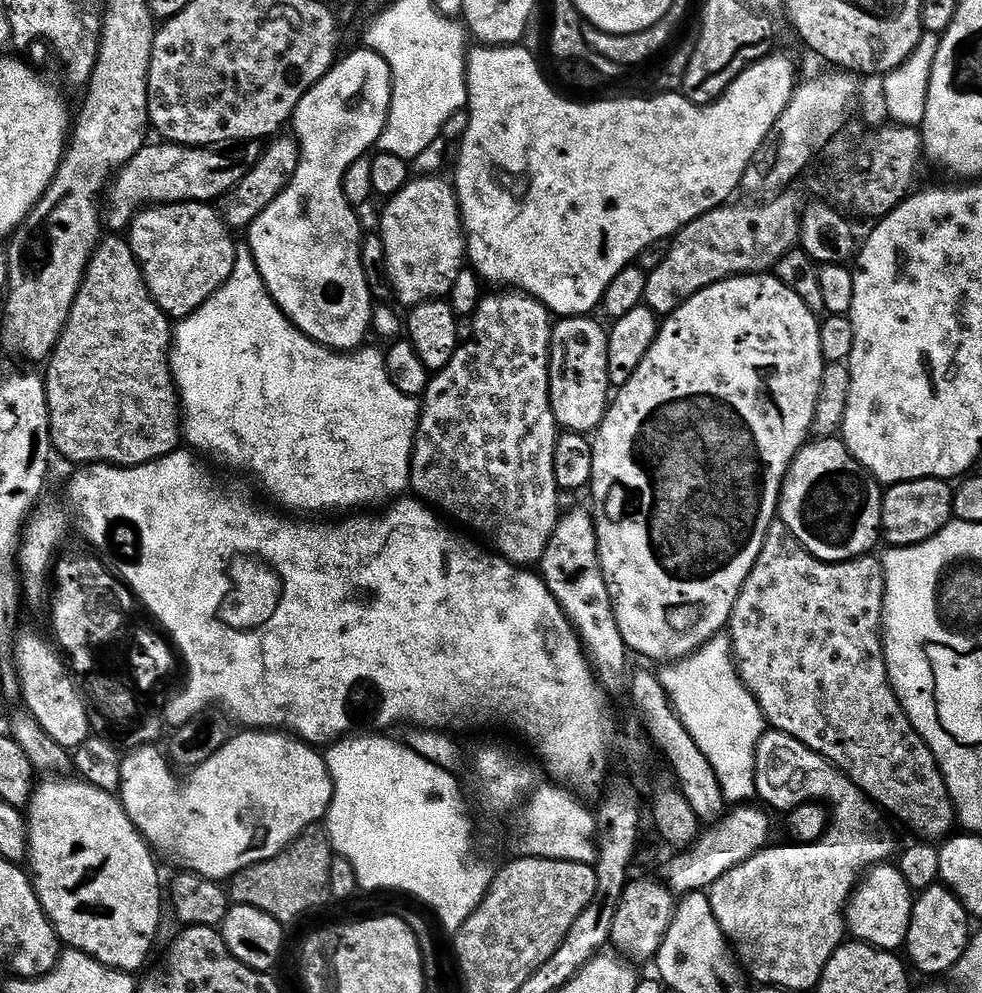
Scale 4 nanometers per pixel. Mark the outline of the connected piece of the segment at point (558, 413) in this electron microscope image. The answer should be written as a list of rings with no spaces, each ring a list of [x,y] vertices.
[[[569,316],[555,321],[550,362],[550,402],[561,429],[592,434],[600,427],[610,403],[608,382],[608,332],[588,316]]]

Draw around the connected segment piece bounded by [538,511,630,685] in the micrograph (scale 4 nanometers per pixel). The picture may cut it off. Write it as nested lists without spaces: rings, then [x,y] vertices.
[[[565,511],[561,515],[546,546],[546,554],[539,562],[538,572],[571,620],[597,677],[605,685],[618,683],[624,676],[630,649],[625,646],[618,630],[612,599],[604,581],[604,572],[600,569],[596,521],[591,511]]]

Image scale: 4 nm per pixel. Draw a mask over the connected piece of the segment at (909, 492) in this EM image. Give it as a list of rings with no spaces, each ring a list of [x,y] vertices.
[[[911,480],[883,489],[882,536],[894,548],[909,548],[934,538],[952,523],[952,494],[954,488],[946,480]]]

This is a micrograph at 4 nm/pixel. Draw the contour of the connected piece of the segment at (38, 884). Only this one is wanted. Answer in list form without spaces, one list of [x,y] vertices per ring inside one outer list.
[[[44,778],[35,785],[32,798],[26,805],[26,817],[28,820],[28,859],[27,867],[30,869],[30,879],[40,899],[52,928],[57,936],[69,949],[85,952],[90,958],[102,962],[107,968],[116,968],[119,972],[136,974],[136,971],[148,960],[152,952],[152,943],[156,940],[156,931],[160,928],[160,907],[165,907],[166,900],[160,897],[160,872],[156,869],[156,860],[153,849],[142,833],[136,829],[134,822],[126,814],[124,805],[113,793],[106,790],[98,790],[98,786],[90,786],[84,780],[71,778]]]

